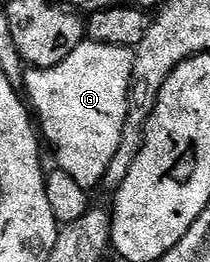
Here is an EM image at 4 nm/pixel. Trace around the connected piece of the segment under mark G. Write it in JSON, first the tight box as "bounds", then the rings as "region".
{"bounds":[23,41,133,189],"region":[[[86,41],[80,43],[76,49],[71,52],[68,57],[59,65],[54,67],[43,67],[40,69],[29,69],[23,75],[23,91],[27,96],[28,106],[31,108],[32,114],[35,116],[36,126],[39,128],[39,135],[42,140],[53,150],[53,155],[57,158],[56,166],[63,173],[67,173],[72,180],[77,181],[78,185],[92,189],[100,184],[103,173],[107,173],[107,165],[111,165],[111,157],[115,157],[115,149],[119,149],[119,137],[123,137],[123,125],[127,121],[127,85],[131,85],[131,65],[133,64],[133,53],[128,47],[116,47],[115,45],[103,45],[102,43],[94,43]]]}

